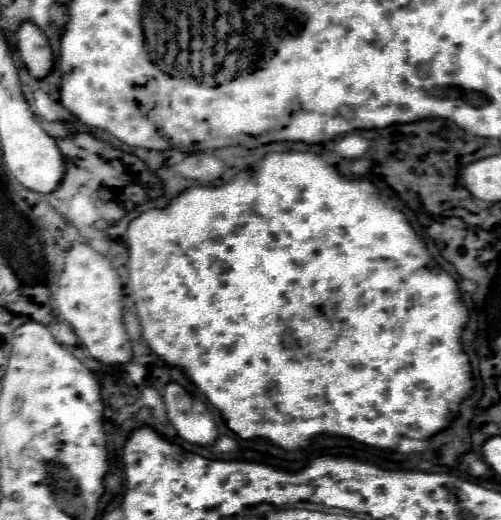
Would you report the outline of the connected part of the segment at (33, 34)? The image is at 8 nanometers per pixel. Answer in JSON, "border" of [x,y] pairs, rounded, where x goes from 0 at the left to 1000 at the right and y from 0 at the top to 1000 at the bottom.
{"border":[[[48,42],[32,58],[32,77],[36,100],[56,138],[68,150],[88,150],[104,131],[104,92],[96,85],[96,73],[80,62],[72,46]]]}

